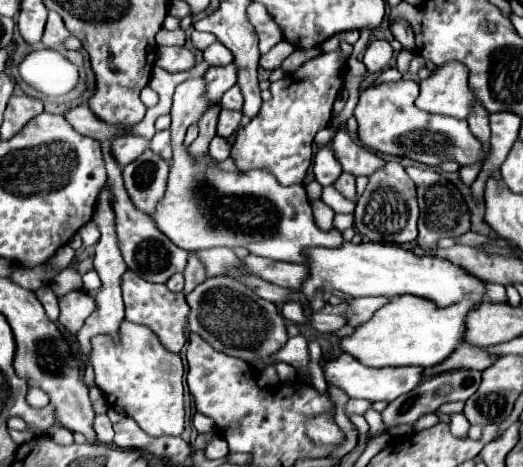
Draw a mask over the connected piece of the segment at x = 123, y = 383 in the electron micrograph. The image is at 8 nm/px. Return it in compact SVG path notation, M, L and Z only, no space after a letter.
M122 322L122 340L116 346L108 336L94 336L92 338L92 366L96 374L96 386L104 392L106 400L114 406L120 406L126 410L130 418L138 422L150 436L180 436L184 430L184 402L182 402L182 360L178 354L168 352L158 336L150 332L150 328L140 324Z

